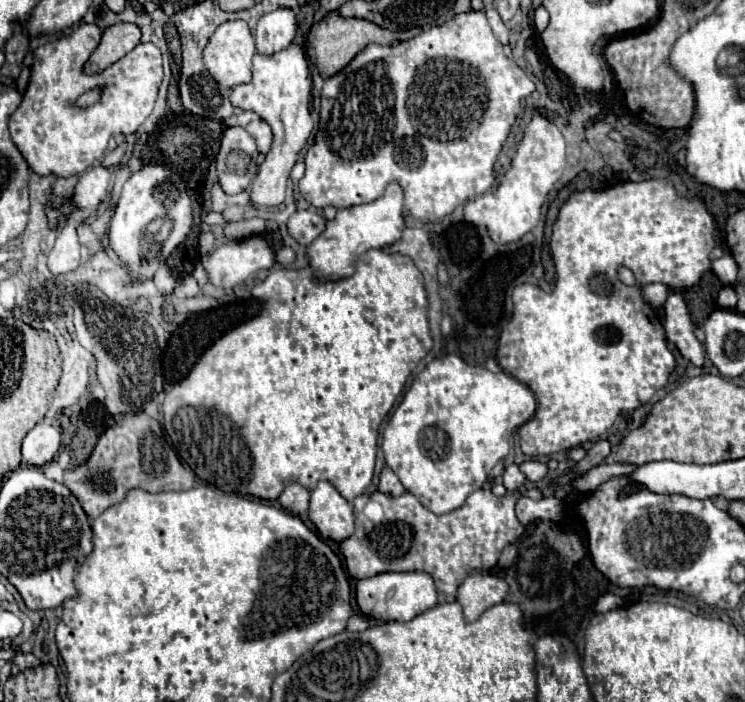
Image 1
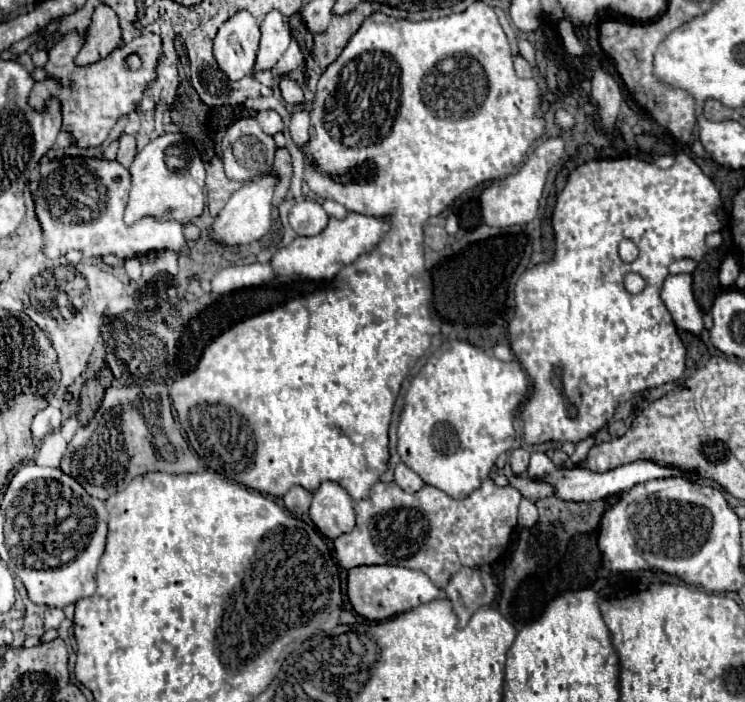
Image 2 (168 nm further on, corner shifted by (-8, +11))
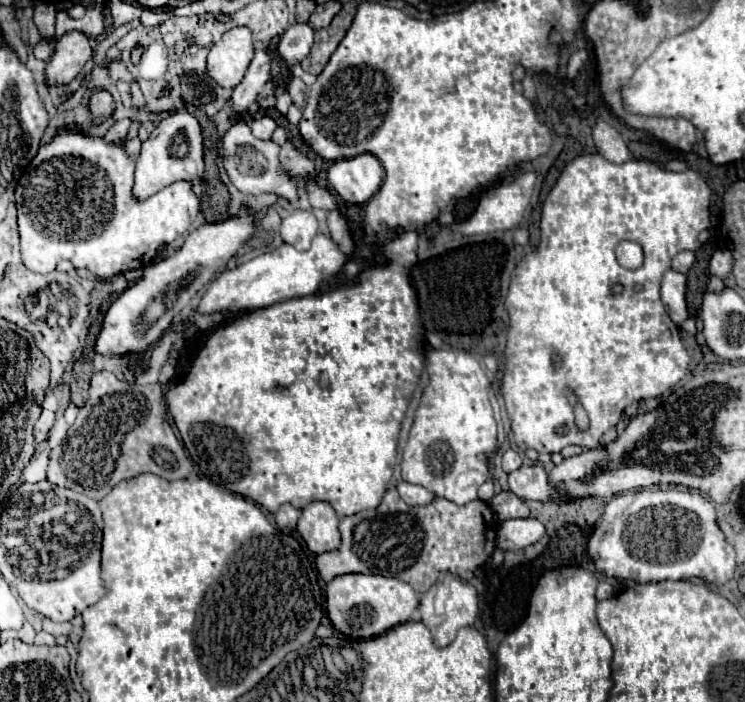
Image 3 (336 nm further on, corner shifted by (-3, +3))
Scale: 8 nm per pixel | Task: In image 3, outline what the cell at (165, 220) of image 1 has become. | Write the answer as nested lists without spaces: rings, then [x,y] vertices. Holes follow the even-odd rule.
[[[175,111],[169,113],[165,119],[159,121],[159,125],[151,131],[149,139],[143,143],[141,155],[137,159],[135,169],[135,197],[151,197],[151,193],[157,193],[159,189],[187,179],[193,185],[203,177],[203,135],[199,121],[187,113],[187,111]]]

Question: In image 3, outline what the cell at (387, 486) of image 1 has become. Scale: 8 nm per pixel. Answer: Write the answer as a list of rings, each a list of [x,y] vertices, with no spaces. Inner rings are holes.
[[[405,481],[397,483],[397,491],[407,505],[427,505],[435,499],[435,495],[431,491],[427,491],[425,487],[411,485],[411,483],[405,483]]]

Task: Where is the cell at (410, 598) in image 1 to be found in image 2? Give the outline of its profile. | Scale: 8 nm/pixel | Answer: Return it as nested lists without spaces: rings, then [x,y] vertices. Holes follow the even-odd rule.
[[[368,565],[368,567],[354,567],[348,571],[350,603],[358,615],[370,621],[410,611],[422,603],[438,599],[440,595],[442,591],[430,581],[430,577],[416,569],[406,569],[398,565]]]

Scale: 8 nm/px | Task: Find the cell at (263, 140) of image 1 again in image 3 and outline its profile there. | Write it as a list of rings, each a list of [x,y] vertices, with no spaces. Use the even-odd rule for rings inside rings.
[[[265,115],[265,117],[259,117],[259,119],[255,119],[255,121],[251,123],[251,131],[253,131],[253,135],[259,137],[259,139],[271,139],[275,127],[277,127],[277,123],[275,123],[271,117],[267,117],[267,115]]]

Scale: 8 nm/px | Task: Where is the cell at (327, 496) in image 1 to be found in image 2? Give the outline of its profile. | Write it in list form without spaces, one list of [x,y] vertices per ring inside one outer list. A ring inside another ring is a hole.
[[[324,481],[314,493],[310,505],[310,519],[330,539],[350,533],[356,525],[354,499],[334,481]]]

